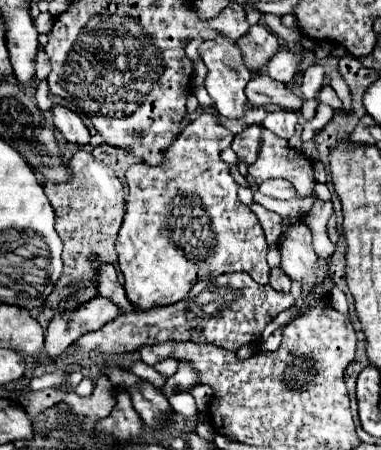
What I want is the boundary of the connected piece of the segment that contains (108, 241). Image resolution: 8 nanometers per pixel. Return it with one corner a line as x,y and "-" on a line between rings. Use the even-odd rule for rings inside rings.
85,147
77,149
69,159
67,167
73,177
65,183
43,183
45,195
49,197
57,221
55,229
63,239
63,263
65,269
57,287
53,287
45,305
55,315
71,315
81,303
97,297
97,275
101,265
117,263
115,241
125,217
125,191
121,179
111,167
95,159

